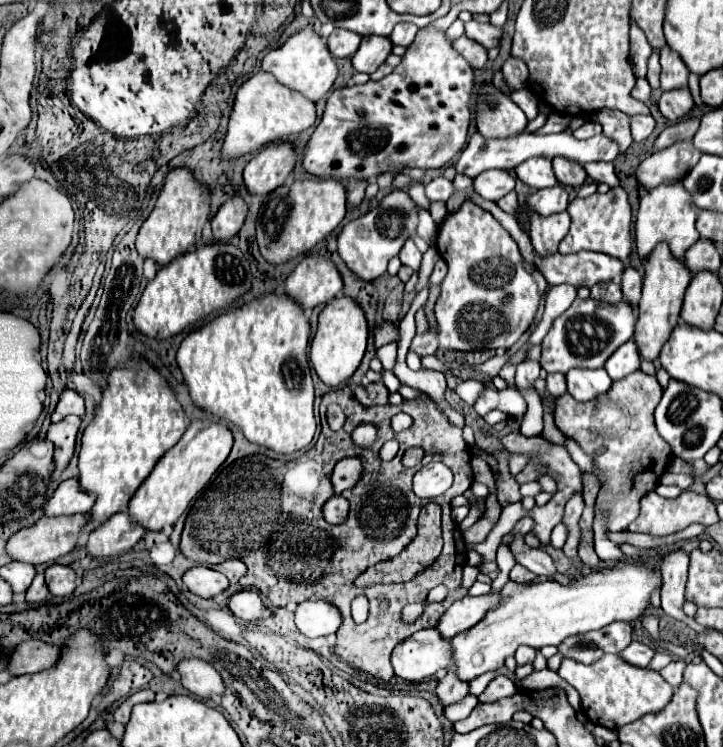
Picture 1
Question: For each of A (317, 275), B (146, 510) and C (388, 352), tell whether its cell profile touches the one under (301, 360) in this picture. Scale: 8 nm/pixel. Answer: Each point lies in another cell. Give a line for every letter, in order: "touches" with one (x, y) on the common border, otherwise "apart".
A: touches (294, 302)
B: touches (218, 420)
C: apart

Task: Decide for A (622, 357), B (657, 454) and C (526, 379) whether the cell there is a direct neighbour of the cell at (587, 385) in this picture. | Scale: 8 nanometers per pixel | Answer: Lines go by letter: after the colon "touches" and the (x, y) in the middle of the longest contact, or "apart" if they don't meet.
A: touches (608, 374)
B: touches (588, 400)
C: apart

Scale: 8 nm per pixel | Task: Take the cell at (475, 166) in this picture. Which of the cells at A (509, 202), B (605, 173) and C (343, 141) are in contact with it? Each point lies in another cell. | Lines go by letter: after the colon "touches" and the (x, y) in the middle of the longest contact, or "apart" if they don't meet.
A: apart
B: touches (598, 161)
C: touches (461, 152)

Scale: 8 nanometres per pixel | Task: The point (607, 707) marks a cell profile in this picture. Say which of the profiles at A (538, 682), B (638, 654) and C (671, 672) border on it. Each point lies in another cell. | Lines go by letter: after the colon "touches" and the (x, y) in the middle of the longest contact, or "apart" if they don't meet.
A: touches (572, 686)
B: touches (631, 664)
C: touches (666, 680)

